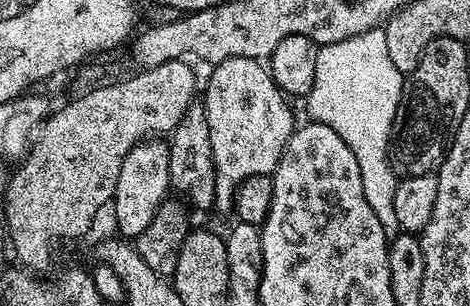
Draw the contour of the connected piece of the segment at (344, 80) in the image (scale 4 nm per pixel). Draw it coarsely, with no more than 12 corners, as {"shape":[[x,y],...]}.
{"shape":[[382,28],[318,47],[309,117],[352,148],[399,233],[390,133],[404,74]]}

